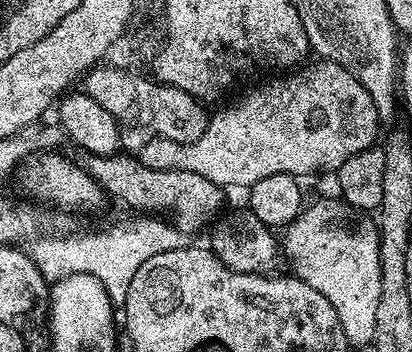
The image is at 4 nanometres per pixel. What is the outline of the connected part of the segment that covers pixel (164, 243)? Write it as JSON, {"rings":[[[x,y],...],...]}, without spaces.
{"rings":[[[139,218],[139,221],[119,232],[101,232],[98,236],[33,238],[28,241],[27,251],[46,281],[52,282],[75,272],[91,274],[108,290],[114,302],[123,302],[129,293],[131,280],[143,262],[167,250],[190,247],[189,234],[180,232],[172,223],[163,224],[159,220],[162,219]]]}

